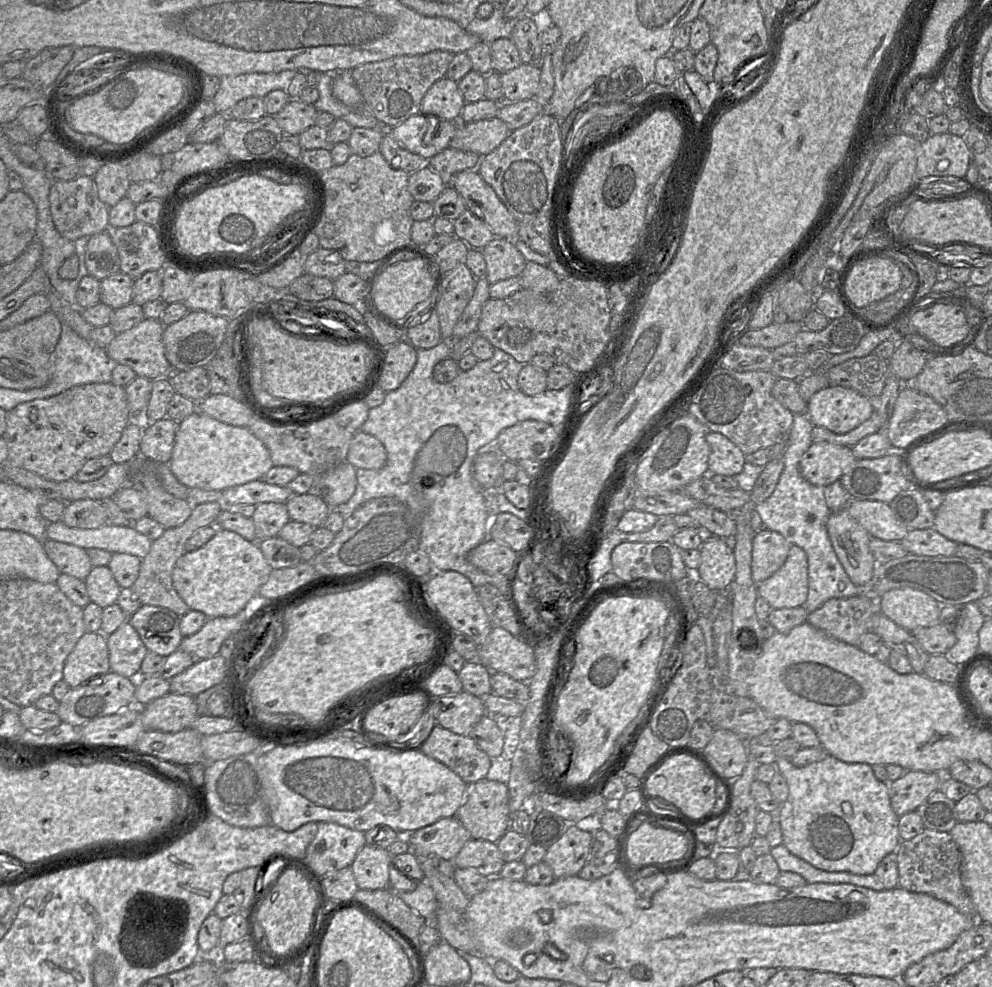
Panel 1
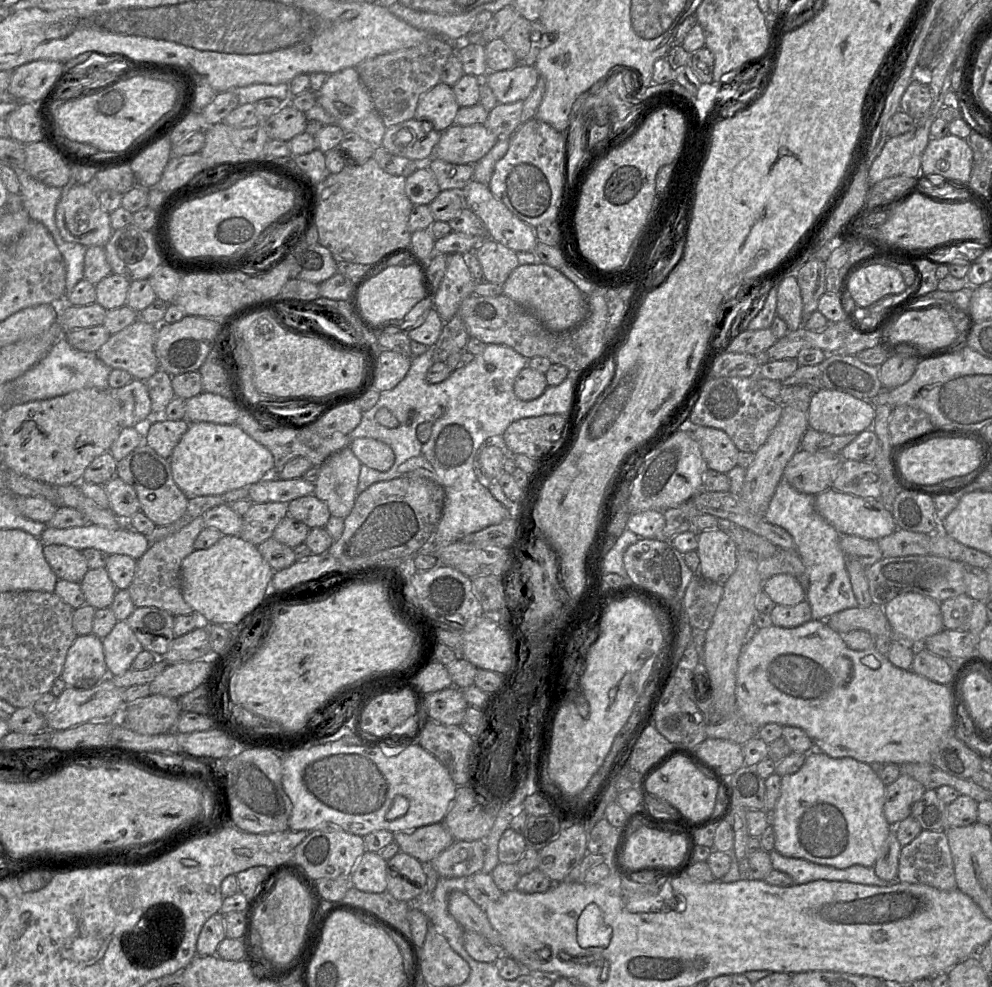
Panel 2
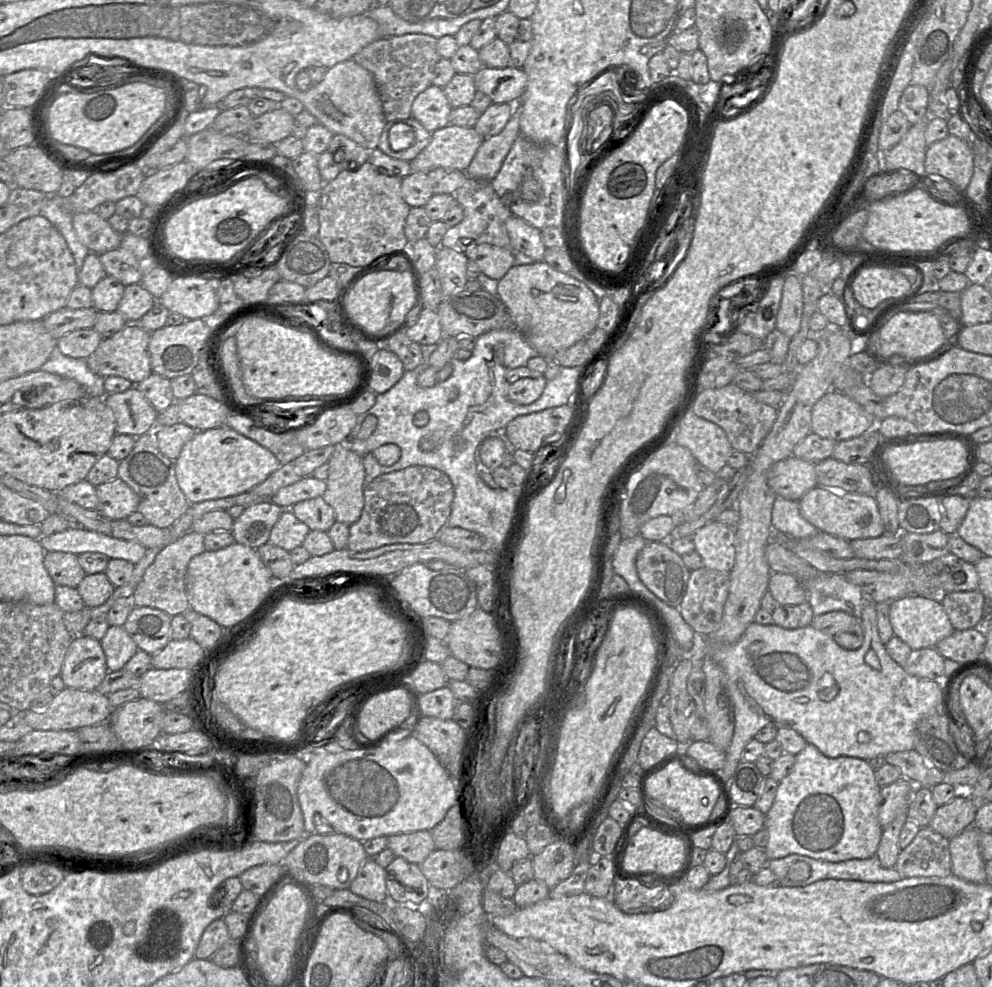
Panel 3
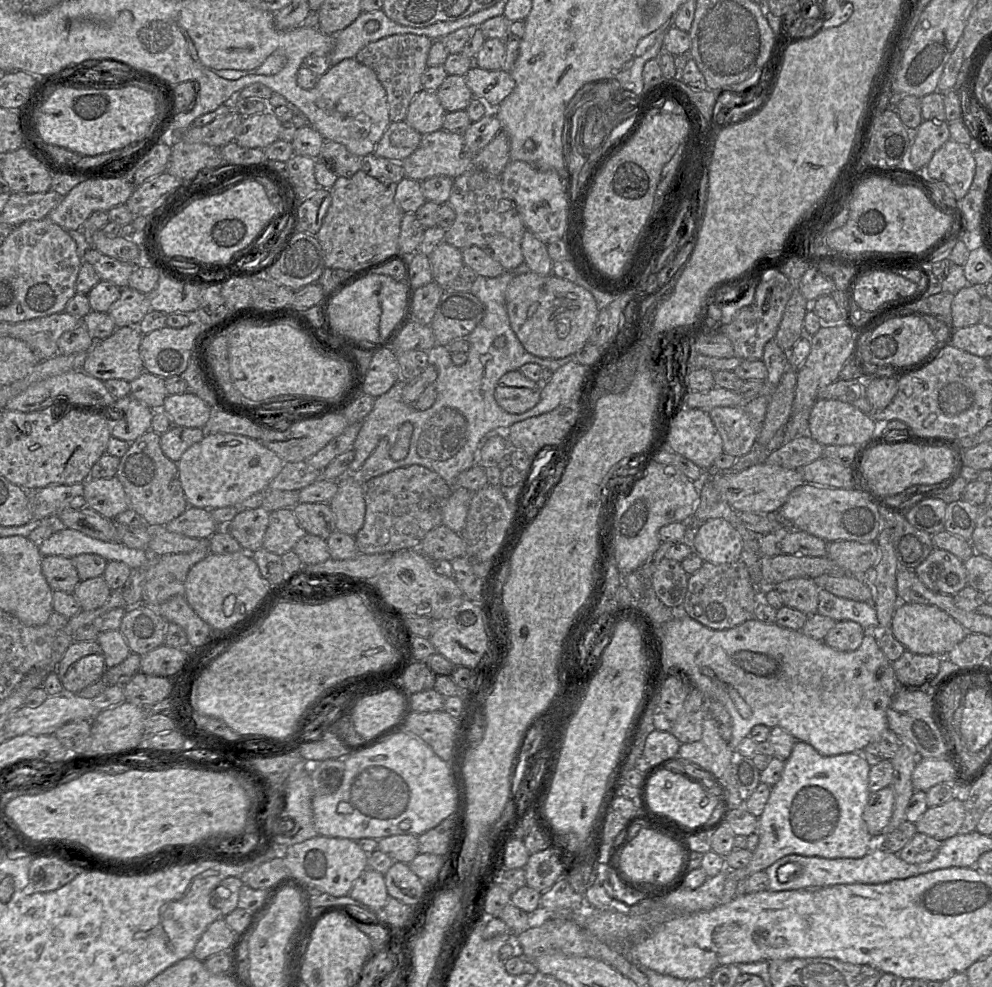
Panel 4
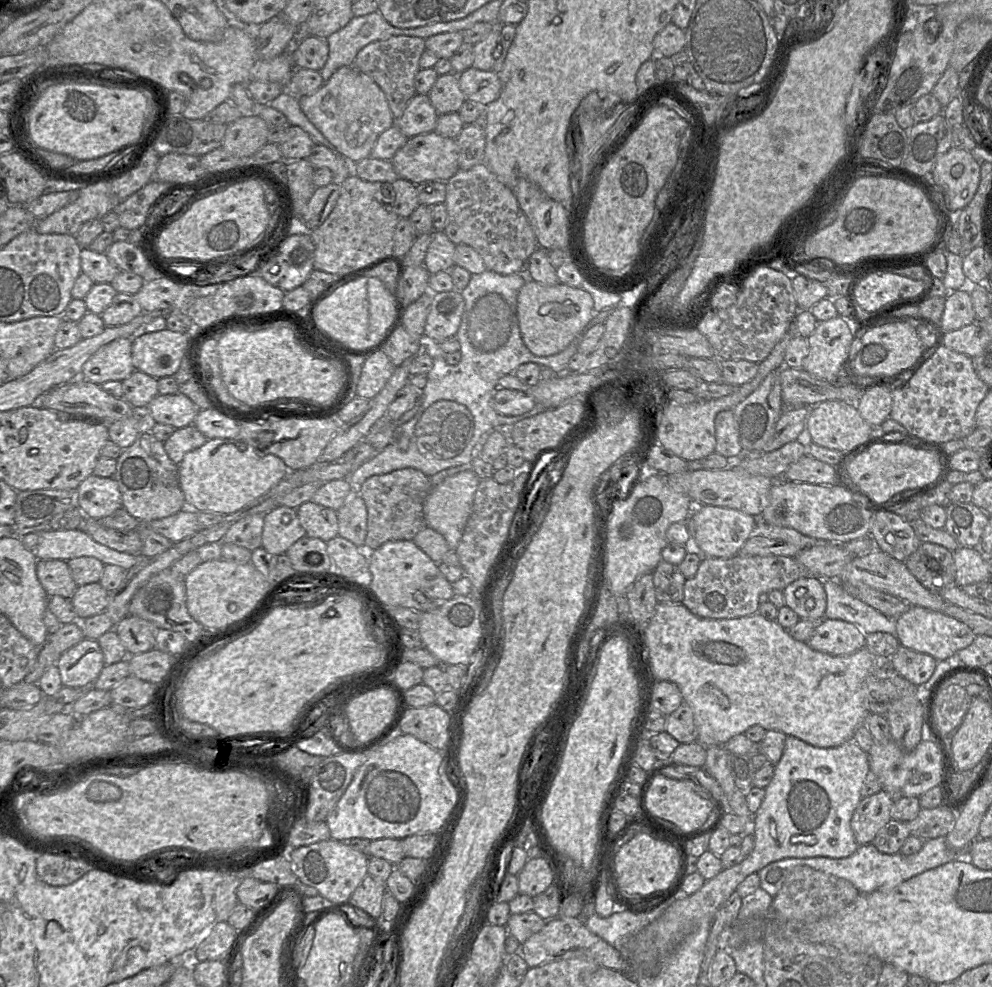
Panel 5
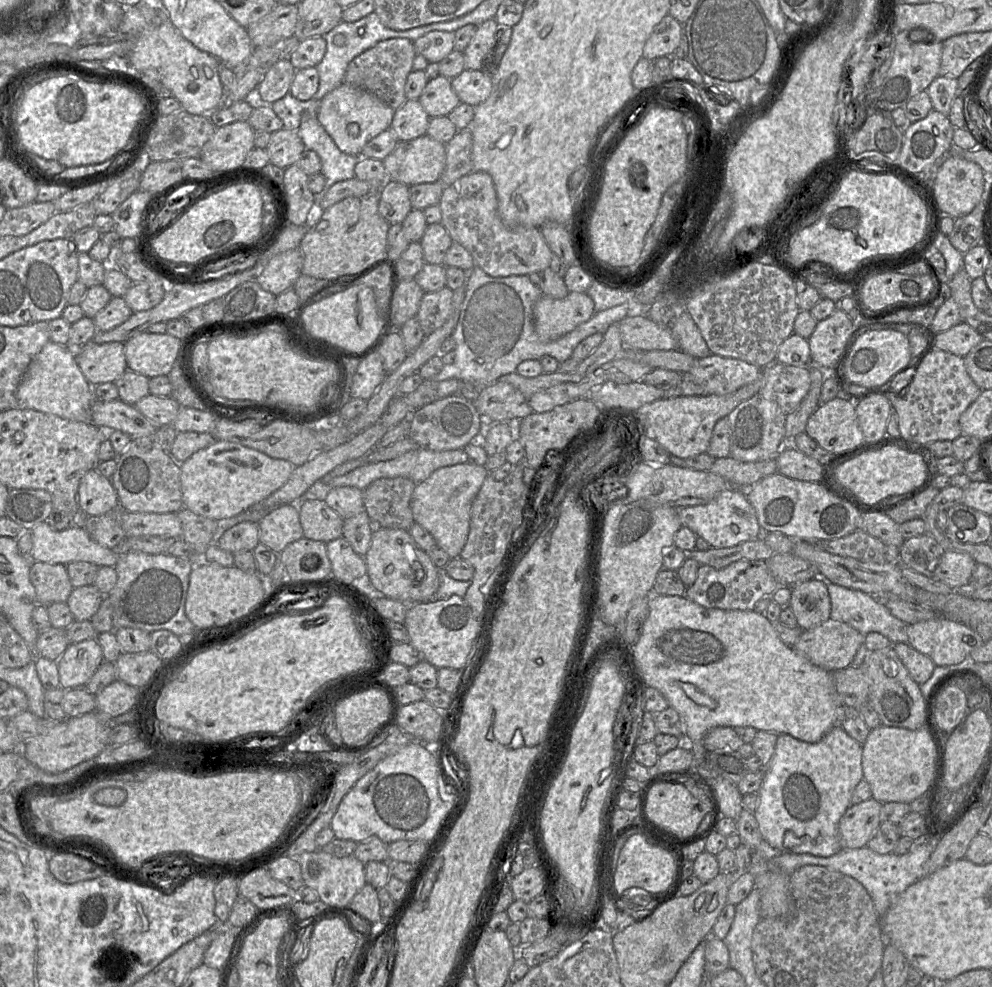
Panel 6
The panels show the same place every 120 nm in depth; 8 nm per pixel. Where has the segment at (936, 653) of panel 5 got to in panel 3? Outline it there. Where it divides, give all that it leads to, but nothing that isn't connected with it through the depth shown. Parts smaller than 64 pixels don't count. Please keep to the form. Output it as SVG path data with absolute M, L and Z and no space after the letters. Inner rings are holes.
M908 595L894 600L890 603L889 619L894 635L912 650L936 647L955 631L939 597Z

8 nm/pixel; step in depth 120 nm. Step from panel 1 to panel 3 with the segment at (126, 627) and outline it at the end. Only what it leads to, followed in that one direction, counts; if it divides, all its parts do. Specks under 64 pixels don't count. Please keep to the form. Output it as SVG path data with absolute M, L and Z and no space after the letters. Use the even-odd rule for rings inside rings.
M109 626L100 640L108 671L122 669L138 647L123 626Z

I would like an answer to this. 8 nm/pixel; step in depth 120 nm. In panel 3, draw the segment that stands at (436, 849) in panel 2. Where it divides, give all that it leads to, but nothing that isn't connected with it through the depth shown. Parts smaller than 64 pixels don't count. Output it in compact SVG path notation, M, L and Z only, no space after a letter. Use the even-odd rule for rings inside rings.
M420 830L388 836L387 848L396 857L402 857L410 863L420 864L435 850L435 844L430 831Z

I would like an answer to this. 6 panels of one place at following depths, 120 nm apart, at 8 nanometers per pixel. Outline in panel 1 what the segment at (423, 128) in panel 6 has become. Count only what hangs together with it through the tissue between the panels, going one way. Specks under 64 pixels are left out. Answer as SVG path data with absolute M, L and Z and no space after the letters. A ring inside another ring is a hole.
M444 77L436 81L425 94L420 113L444 121L458 121L465 104L458 82Z

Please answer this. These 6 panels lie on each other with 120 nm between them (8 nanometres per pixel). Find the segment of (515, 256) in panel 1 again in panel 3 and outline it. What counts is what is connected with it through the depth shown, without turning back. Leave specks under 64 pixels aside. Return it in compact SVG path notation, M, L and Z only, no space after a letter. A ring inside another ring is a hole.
M480 244L469 252L463 252L474 261L480 272L489 278L500 280L514 266L514 251L491 244Z

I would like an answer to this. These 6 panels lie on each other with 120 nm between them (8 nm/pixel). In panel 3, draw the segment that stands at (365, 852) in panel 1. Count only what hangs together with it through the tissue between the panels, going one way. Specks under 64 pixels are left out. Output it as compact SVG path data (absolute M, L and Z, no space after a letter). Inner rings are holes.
M367 857L348 889L368 900L383 902L387 894L385 869L373 857Z

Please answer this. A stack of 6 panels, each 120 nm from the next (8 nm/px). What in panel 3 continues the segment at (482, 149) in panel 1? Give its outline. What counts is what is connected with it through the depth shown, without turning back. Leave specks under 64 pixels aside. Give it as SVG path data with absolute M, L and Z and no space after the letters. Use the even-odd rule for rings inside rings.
M448 124L432 132L430 143L410 162L412 171L428 173L437 168L466 171L484 141L473 127Z

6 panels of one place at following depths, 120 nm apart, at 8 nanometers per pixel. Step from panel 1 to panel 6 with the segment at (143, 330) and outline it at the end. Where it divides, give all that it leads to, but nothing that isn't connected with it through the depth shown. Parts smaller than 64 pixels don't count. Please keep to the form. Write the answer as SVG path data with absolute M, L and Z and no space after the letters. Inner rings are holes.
M91 340L80 348L74 349L76 362L91 386L114 382L127 370L124 343L122 342L95 343Z

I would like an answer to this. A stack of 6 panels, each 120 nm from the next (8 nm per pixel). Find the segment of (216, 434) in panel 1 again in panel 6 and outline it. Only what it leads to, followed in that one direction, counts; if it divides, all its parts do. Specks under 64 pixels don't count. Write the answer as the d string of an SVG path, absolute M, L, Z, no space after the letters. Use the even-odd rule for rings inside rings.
M215 440L180 463L183 506L214 520L236 516L283 486L294 467L287 460L272 458L239 443Z

